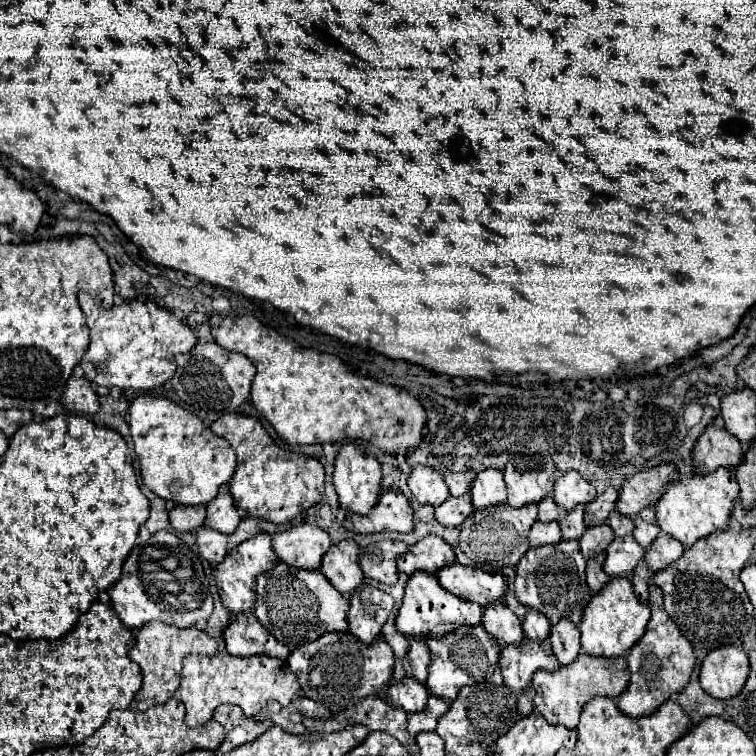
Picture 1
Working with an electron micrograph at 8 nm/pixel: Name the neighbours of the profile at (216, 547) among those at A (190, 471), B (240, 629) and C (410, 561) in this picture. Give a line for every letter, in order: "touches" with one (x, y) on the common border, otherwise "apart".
A: apart
B: apart
C: apart

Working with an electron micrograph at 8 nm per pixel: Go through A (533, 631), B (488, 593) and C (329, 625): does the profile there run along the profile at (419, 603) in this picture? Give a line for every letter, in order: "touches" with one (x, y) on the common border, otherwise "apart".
A: apart
B: touches (456, 594)
C: apart

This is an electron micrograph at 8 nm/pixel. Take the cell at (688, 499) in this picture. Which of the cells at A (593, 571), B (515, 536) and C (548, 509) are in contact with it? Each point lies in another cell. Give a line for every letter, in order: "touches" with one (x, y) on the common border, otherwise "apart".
A: apart
B: apart
C: apart

